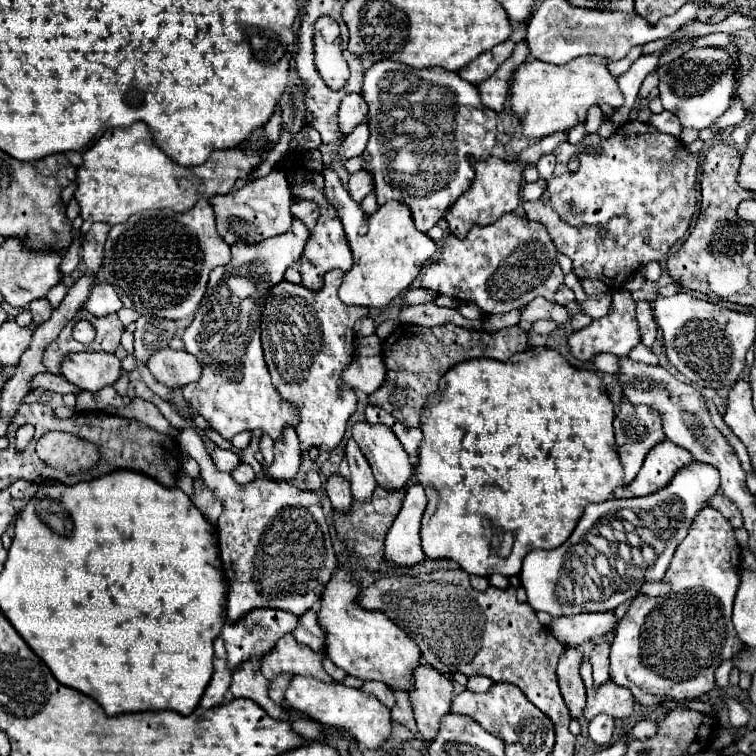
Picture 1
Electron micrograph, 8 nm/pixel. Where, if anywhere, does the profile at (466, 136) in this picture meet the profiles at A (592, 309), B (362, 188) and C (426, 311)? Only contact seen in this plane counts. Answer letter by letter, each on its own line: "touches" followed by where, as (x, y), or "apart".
A: apart
B: touches (371, 177)
C: apart

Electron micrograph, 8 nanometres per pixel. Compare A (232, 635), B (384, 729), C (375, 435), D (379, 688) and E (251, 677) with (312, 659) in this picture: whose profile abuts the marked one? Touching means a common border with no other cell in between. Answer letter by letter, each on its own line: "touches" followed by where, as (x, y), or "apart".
A: touches (275, 645)
B: touches (313, 677)
C: apart
D: apart
E: touches (262, 672)

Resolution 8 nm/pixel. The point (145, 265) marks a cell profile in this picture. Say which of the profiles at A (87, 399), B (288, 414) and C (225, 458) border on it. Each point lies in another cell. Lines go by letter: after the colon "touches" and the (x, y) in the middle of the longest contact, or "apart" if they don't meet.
A: apart
B: touches (209, 275)
C: apart

